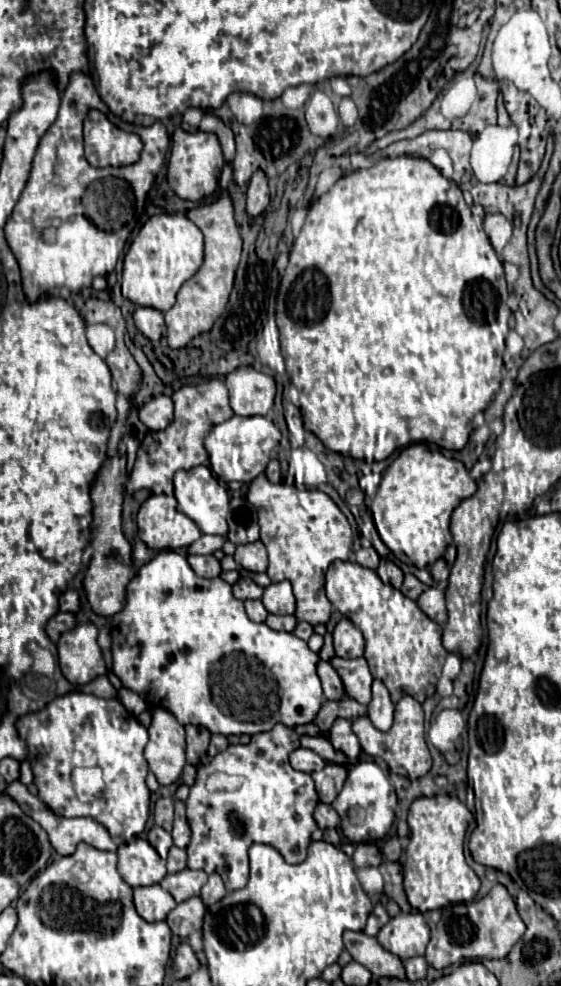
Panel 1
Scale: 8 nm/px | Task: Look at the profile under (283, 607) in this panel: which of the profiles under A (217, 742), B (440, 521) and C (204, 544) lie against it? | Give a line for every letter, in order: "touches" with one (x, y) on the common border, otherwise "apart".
A: apart
B: apart
C: apart

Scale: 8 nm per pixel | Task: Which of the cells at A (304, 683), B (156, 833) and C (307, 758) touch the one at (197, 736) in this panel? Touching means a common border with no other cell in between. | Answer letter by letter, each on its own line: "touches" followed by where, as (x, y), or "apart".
A: touches (202, 726)
B: apart
C: apart

